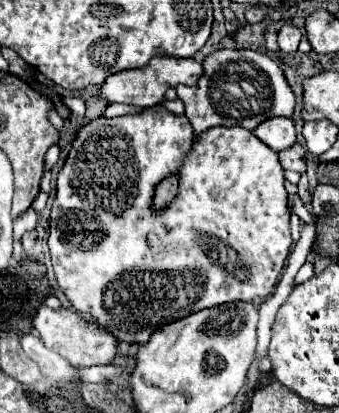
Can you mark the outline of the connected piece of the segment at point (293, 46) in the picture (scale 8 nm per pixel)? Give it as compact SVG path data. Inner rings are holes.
M283 24L277 34L277 42L283 52L297 52L297 46L299 46L301 39L302 33L299 32L299 28L295 28L291 24Z

